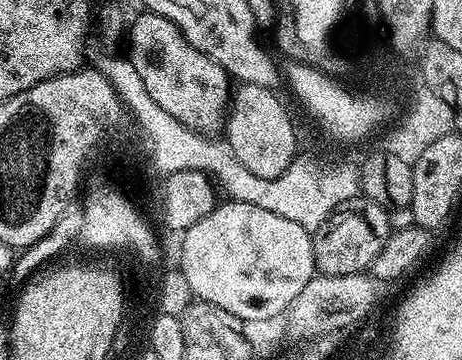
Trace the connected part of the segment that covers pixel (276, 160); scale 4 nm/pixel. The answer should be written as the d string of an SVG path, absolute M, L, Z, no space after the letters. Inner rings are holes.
M251 83L241 84L233 92L232 102L224 120L224 139L231 156L238 159L244 169L256 173L256 177L269 179L280 177L280 173L287 171L300 151L294 123L290 120L285 105L274 94L268 87Z

